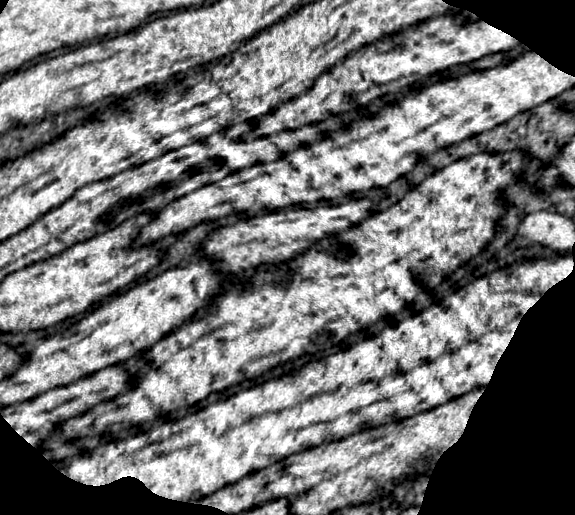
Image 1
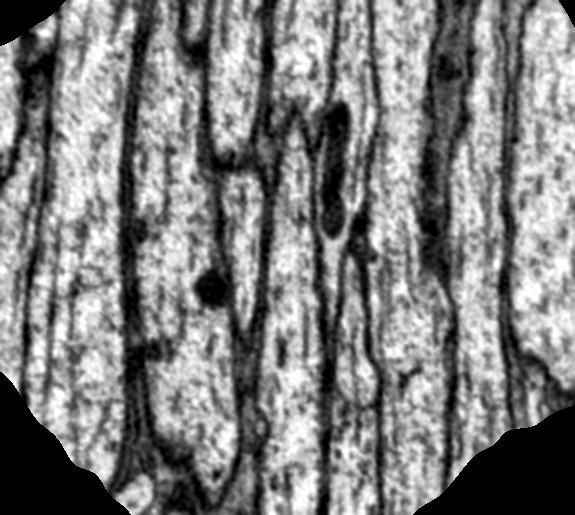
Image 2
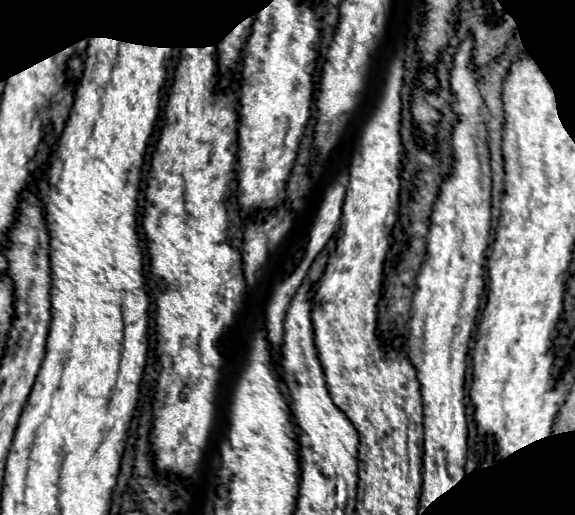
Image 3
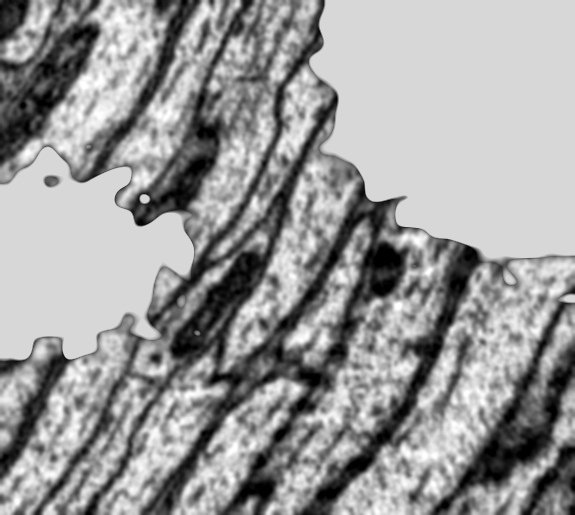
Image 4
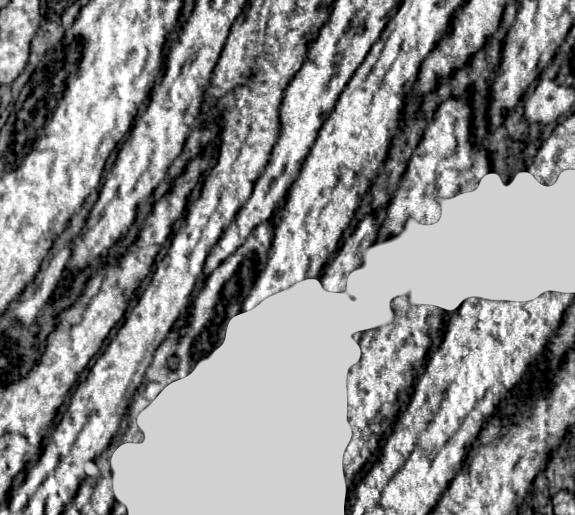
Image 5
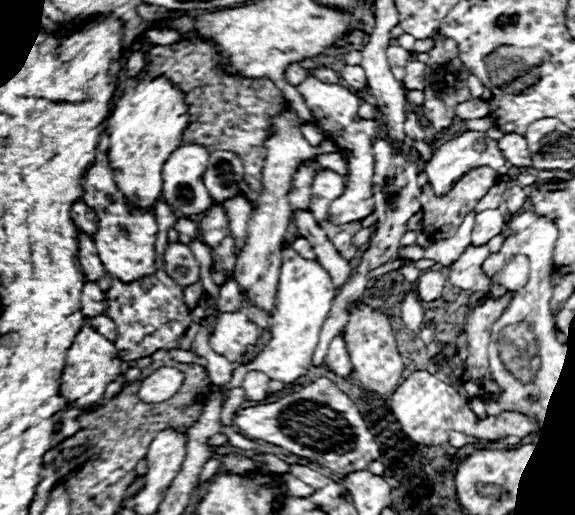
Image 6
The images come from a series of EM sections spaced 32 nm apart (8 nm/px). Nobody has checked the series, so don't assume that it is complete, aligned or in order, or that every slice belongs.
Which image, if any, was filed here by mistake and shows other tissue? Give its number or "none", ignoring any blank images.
6

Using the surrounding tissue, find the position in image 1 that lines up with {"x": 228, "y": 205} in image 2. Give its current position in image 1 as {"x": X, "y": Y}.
{"x": 247, "y": 260}

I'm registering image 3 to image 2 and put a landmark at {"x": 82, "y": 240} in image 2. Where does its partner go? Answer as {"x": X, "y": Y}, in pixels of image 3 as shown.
{"x": 101, "y": 280}

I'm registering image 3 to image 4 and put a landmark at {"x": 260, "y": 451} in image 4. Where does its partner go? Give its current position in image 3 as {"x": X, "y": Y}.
{"x": 251, "y": 95}

